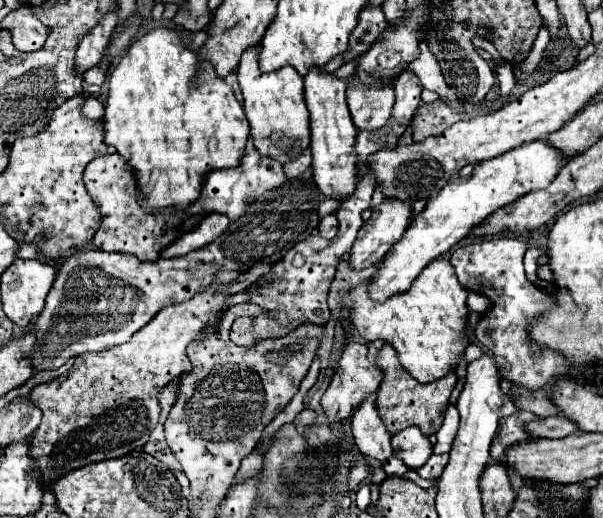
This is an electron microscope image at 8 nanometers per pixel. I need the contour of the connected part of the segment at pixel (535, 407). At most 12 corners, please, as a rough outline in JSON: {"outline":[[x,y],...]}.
{"outline":[[544,390],[514,398],[520,410],[540,418],[560,414]]}

